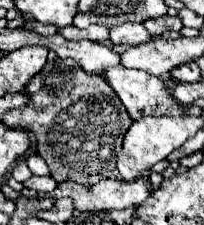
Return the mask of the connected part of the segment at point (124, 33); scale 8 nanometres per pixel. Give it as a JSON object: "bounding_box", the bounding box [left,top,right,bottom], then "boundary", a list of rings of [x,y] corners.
{"bounding_box":[110,24,152,46],"boundary":[[[122,24],[118,28],[110,28],[110,42],[112,44],[126,44],[126,46],[138,46],[142,42],[148,42],[152,36],[144,28],[144,24]]]}

